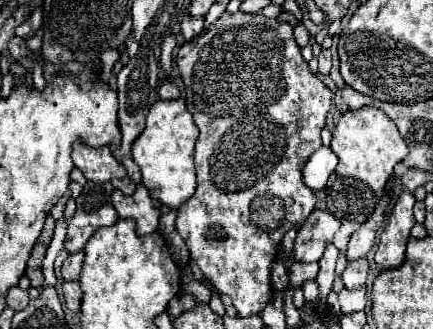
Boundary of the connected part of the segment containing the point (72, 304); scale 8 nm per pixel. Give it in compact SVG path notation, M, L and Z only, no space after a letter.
M70 281L70 283L64 283L64 301L66 301L66 307L70 311L80 311L80 301L82 301L82 289L80 289L80 283L78 281Z

